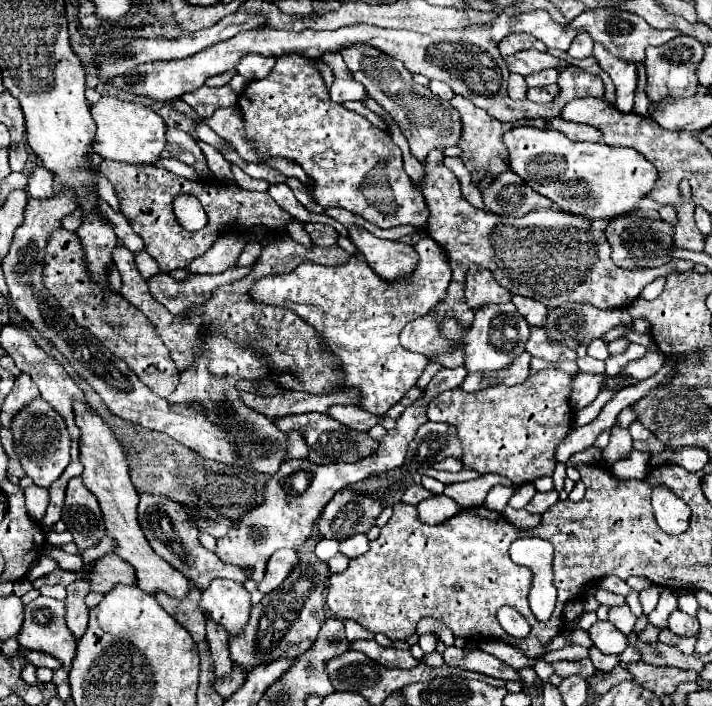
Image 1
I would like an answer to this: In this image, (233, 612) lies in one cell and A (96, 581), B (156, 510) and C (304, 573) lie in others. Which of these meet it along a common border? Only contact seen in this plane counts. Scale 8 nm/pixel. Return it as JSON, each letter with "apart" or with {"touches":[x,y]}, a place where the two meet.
{"A":"apart","B":{"touches":[223,578]},"C":{"touches":[244,625]}}

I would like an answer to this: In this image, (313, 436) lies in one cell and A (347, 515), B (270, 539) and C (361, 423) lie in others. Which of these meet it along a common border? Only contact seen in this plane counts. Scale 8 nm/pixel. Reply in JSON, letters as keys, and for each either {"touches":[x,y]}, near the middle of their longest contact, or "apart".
{"A":"apart","B":{"touches":[343,460]},"C":{"touches":[344,425]}}

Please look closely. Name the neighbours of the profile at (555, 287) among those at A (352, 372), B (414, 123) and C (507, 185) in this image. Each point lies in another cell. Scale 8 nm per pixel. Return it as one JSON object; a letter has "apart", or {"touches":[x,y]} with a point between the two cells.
{"A":{"touches":[432,307]},"B":{"touches":[432,151]},"C":{"touches":[509,215]}}

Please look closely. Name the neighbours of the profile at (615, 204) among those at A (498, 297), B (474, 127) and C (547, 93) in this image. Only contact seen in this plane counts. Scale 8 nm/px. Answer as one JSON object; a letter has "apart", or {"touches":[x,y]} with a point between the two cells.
{"A":"apart","B":{"touches":[506,147]},"C":"apart"}

